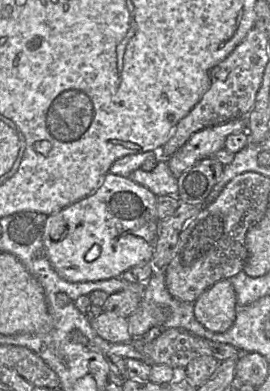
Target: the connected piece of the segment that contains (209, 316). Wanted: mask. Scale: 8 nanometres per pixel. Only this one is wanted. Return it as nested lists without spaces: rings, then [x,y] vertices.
[[[230,279],[220,280],[194,302],[194,316],[214,333],[226,332],[236,318],[237,298]]]

